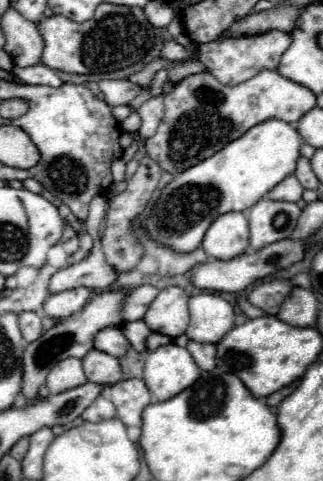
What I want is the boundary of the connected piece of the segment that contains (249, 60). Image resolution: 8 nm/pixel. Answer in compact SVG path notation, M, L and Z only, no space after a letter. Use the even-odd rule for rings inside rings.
M268 31L268 33L244 35L244 37L224 37L224 35L220 35L210 43L190 43L190 45L182 45L182 43L172 39L172 41L166 41L162 45L160 57L168 59L168 61L174 61L174 63L196 59L220 83L240 85L240 83L256 77L256 73L260 73L264 69L276 69L278 63L280 63L280 57L284 55L284 51L288 49L290 43L292 43L290 33L284 33L284 31Z

